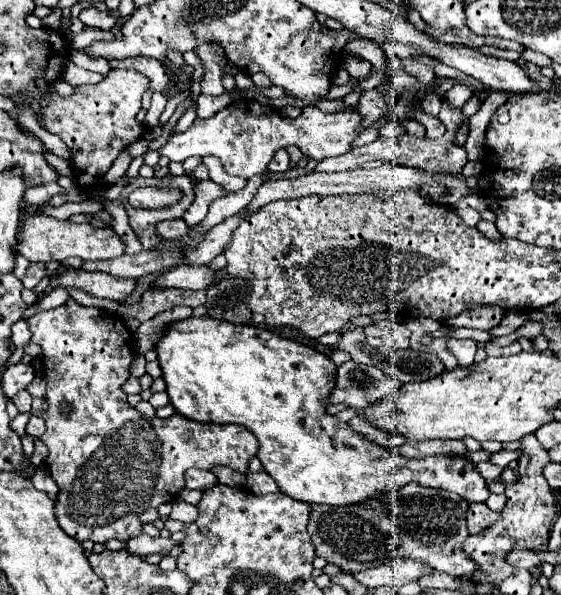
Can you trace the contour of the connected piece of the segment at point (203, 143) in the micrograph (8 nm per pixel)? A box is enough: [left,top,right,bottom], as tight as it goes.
[163,100,361,180]

